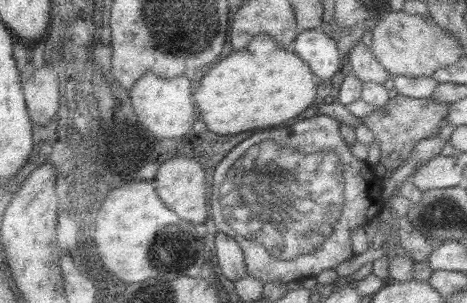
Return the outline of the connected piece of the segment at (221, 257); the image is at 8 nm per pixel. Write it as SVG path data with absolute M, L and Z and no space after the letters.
M216 234L215 260L220 272L222 272L222 276L232 283L246 276L240 246L224 234Z

